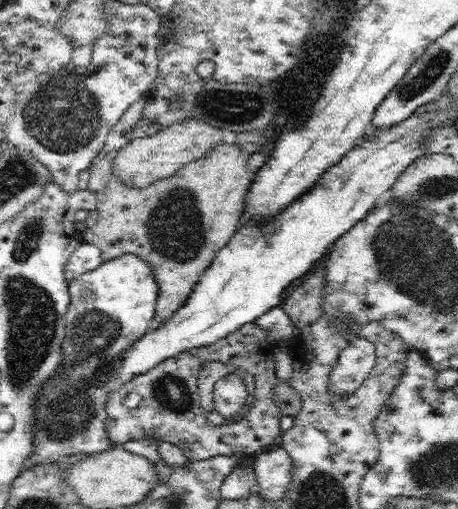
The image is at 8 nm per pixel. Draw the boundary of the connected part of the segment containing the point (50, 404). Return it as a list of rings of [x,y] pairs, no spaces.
[[[126,254],[112,261],[104,262],[97,269],[78,276],[69,283],[70,305],[64,316],[65,337],[62,343],[61,367],[57,375],[46,383],[38,393],[34,405],[34,446],[33,453],[24,462],[23,469],[55,463],[69,455],[87,453],[96,455],[107,451],[111,447],[105,420],[105,401],[114,386],[107,382],[97,382],[96,374],[105,370],[125,349],[129,349],[137,339],[145,334],[155,321],[155,308],[157,307],[157,291],[159,285],[149,264],[145,264],[139,256]]]

